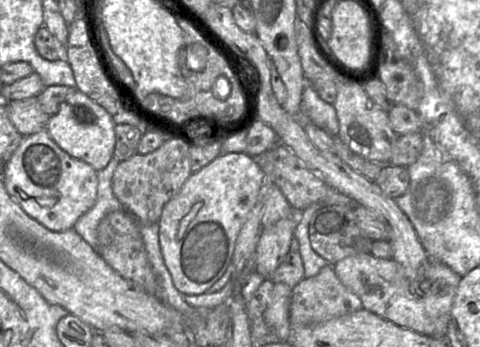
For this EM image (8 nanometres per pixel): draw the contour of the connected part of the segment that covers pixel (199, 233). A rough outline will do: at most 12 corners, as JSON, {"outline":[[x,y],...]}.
{"outline":[[221,153],[167,202],[159,242],[176,289],[232,262],[264,179]]}

